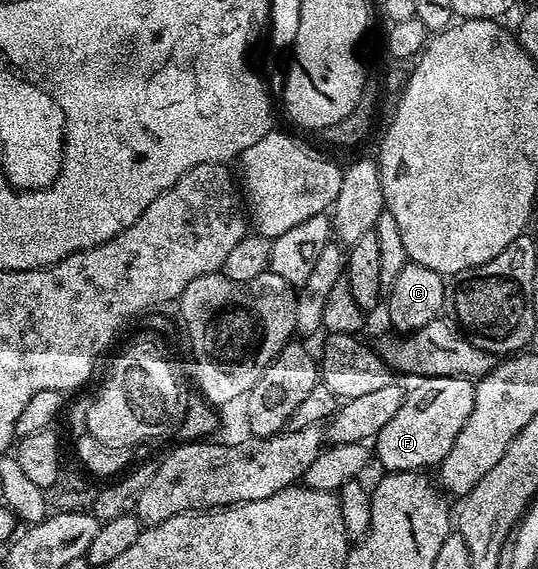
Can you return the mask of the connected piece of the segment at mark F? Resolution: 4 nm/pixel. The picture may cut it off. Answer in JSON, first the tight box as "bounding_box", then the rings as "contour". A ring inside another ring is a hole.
{"bounding_box":[375,375,475,472],"contour":[[[430,375],[418,378],[414,383],[417,384],[406,390],[403,405],[399,405],[395,417],[391,417],[391,421],[387,421],[387,425],[383,425],[383,429],[379,429],[375,440],[375,446],[377,446],[377,451],[375,447],[376,462],[378,459],[385,466],[386,472],[424,472],[429,469],[425,467],[436,468],[443,461],[443,457],[447,457],[447,453],[451,453],[451,445],[455,445],[455,437],[459,437],[459,429],[463,429],[463,425],[467,425],[467,421],[471,417],[471,409],[475,401],[474,380],[463,379],[460,375],[452,375],[451,377]]]}

